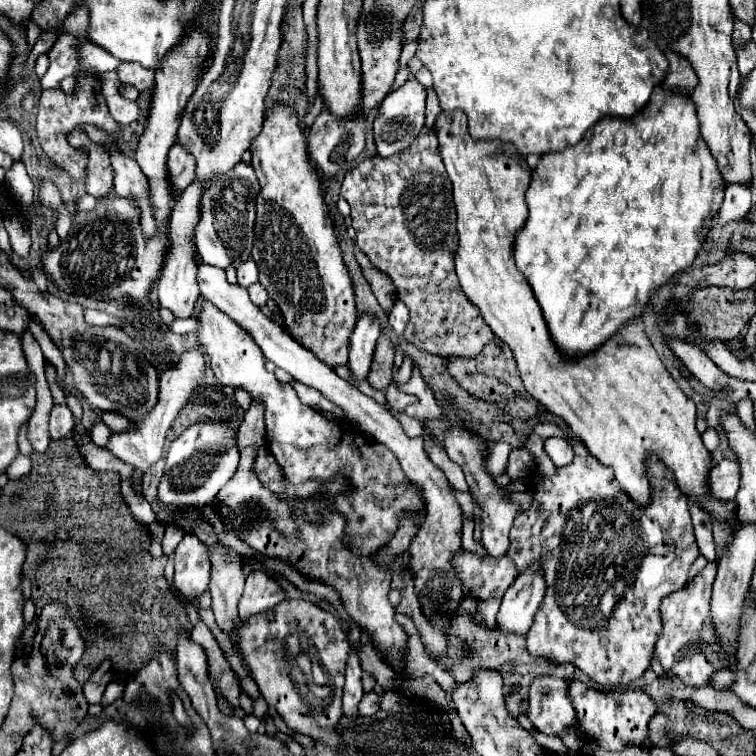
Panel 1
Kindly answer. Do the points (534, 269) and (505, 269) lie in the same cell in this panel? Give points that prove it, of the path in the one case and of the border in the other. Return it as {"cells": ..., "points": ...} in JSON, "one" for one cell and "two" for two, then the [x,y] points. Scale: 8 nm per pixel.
{"cells":"two","points":[[514,242],[512,247],[514,263],[518,271],[526,276],[535,297]]}

